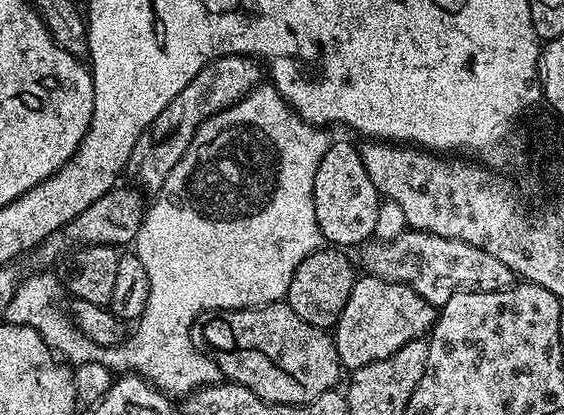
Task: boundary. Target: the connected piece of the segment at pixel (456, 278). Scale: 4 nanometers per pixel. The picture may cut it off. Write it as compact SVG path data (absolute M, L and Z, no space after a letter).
M408 230L400 238L374 240L361 245L362 264L367 273L379 276L381 280L391 280L397 284L407 284L420 298L429 304L441 306L456 294L465 292L499 292L512 288L516 283L514 271L500 258L468 246L452 238L440 238L440 234Z

